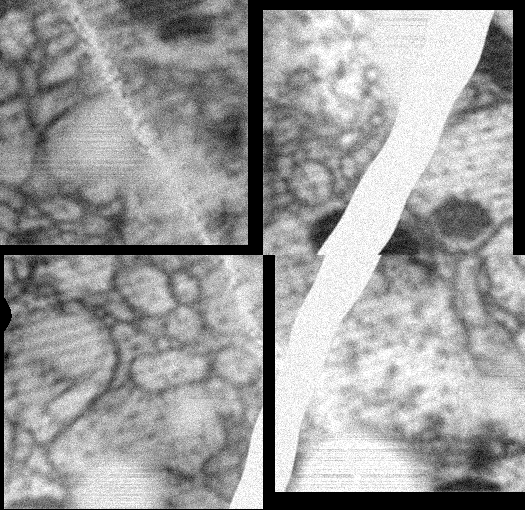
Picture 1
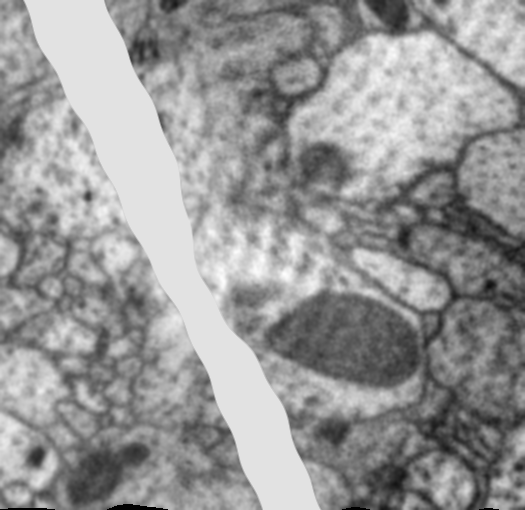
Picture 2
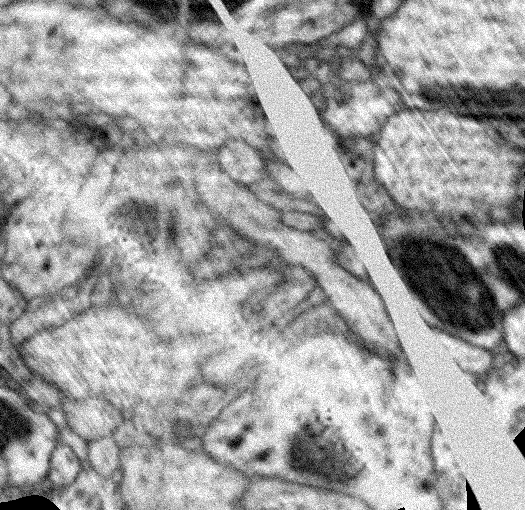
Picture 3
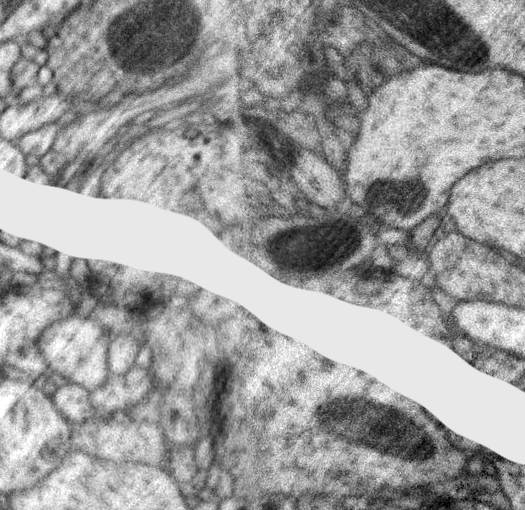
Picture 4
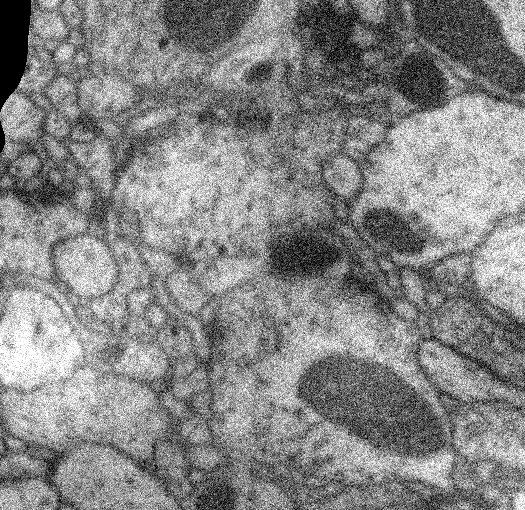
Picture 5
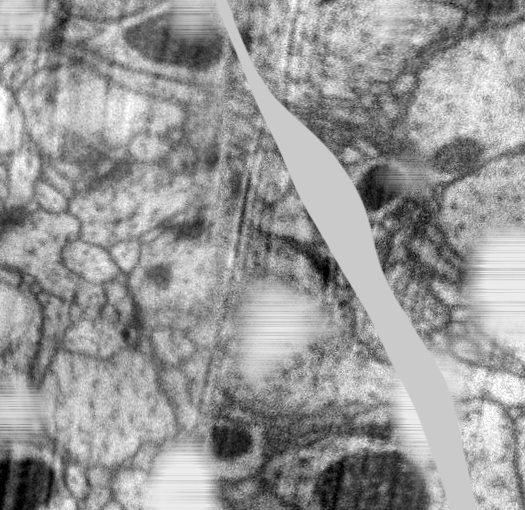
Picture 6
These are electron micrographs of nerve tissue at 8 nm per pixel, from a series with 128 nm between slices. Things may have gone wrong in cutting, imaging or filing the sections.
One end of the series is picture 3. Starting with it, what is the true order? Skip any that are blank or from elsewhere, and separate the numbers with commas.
3, 6, 1, 4, 5, 2

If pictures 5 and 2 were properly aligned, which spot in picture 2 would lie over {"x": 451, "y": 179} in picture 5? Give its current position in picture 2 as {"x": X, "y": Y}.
{"x": 411, "y": 100}

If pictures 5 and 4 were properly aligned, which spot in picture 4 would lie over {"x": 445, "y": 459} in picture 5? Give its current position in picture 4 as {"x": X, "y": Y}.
{"x": 441, "y": 475}

